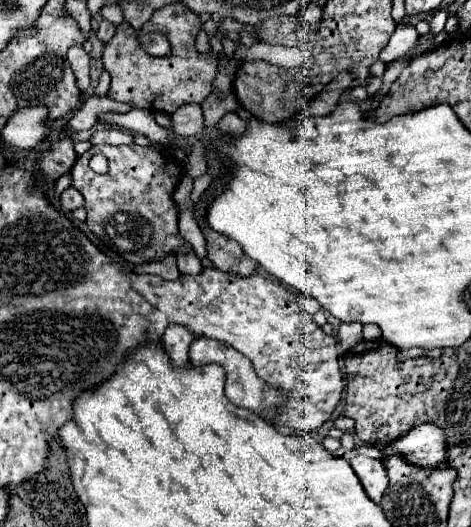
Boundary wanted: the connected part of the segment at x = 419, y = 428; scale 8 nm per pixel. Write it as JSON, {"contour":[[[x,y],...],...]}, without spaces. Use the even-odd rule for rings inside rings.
{"contour":[[[430,423],[416,425],[394,441],[394,451],[408,457],[410,463],[428,469],[434,469],[446,461],[446,449],[448,441],[444,441],[444,429]]]}

